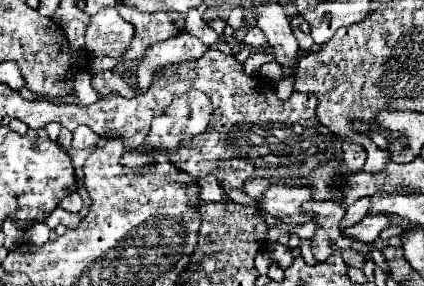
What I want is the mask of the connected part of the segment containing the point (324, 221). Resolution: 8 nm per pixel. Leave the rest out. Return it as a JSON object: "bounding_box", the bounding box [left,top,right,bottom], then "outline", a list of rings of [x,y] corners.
{"bounding_box":[306,200,401,260],"outline":[[[310,200],[310,206],[306,206],[306,210],[316,214],[316,222],[318,222],[318,230],[312,236],[312,254],[314,258],[326,260],[335,250],[343,250],[347,248],[354,249],[365,256],[373,250],[382,250],[386,246],[401,246],[400,236],[392,237],[388,240],[378,238],[372,244],[364,244],[362,242],[354,242],[340,234],[338,222],[344,216],[344,206],[340,206],[334,200]]]}

